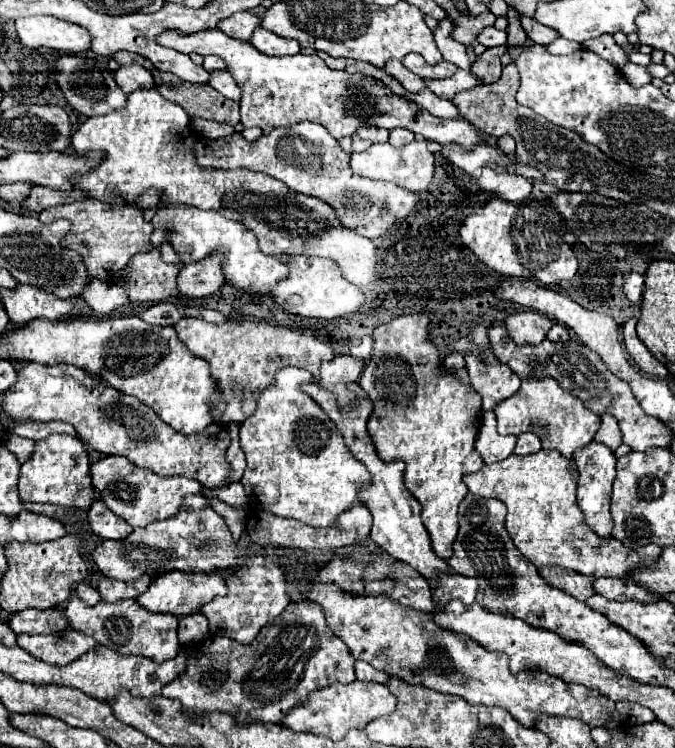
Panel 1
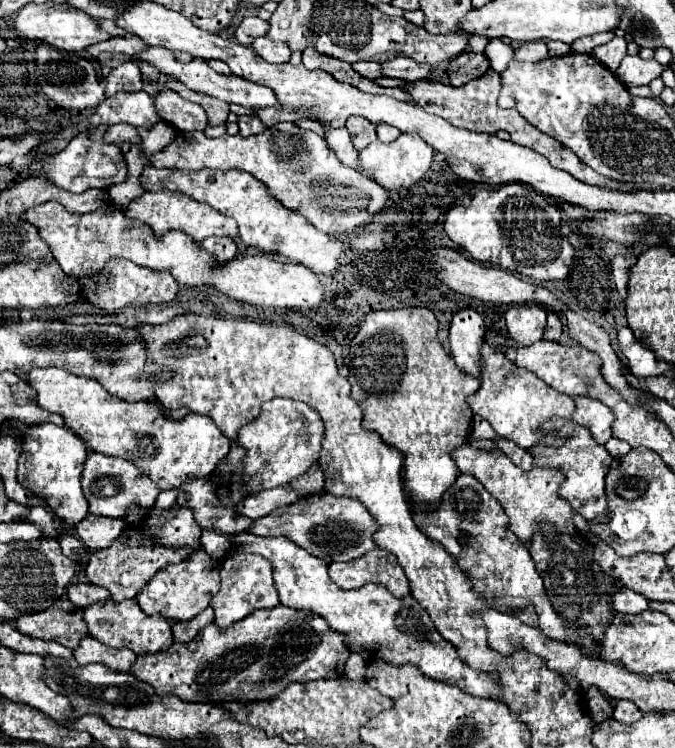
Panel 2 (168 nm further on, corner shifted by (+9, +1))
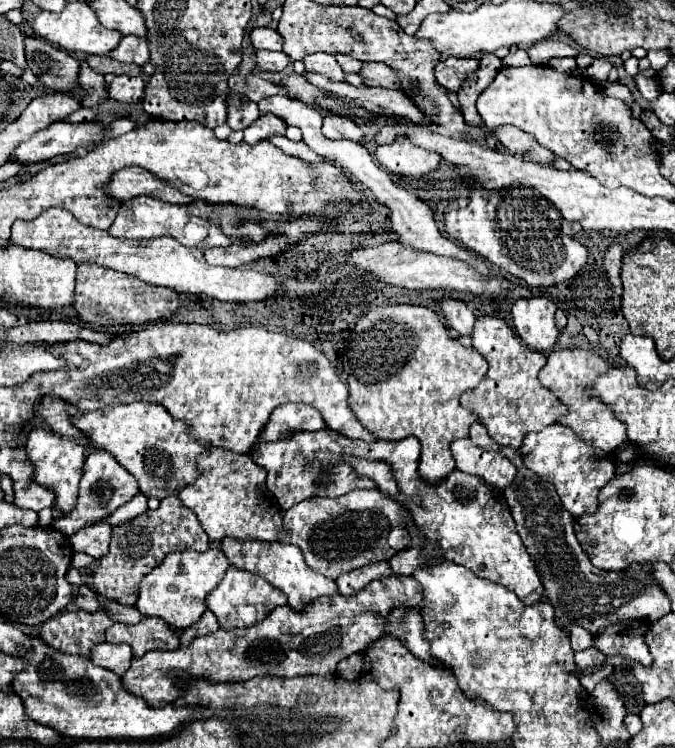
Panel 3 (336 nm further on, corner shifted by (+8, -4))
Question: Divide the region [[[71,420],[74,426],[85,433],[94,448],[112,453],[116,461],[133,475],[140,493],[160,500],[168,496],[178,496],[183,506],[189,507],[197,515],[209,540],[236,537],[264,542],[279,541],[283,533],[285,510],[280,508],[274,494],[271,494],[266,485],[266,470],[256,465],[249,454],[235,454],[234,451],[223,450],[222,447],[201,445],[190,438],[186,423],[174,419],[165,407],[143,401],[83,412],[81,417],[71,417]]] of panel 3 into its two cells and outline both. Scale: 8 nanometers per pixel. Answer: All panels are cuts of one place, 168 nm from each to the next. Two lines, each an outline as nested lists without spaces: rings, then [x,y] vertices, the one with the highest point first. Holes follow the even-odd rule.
[[[135,401],[83,412],[81,417],[71,417],[71,420],[94,448],[112,453],[116,461],[133,475],[139,492],[149,498],[161,500],[177,496],[184,487],[194,483],[199,475],[197,455],[208,449],[207,444],[201,445],[190,438],[186,423],[174,419],[162,405]]]
[[[208,447],[207,451],[197,455],[197,472],[199,475],[194,483],[184,487],[177,496],[182,500],[183,506],[189,507],[197,515],[209,540],[218,541],[224,537],[236,537],[264,542],[279,541],[283,533],[285,510],[280,508],[274,494],[271,494],[266,485],[266,470],[256,465],[249,454],[235,454],[234,451],[223,450],[222,447]]]

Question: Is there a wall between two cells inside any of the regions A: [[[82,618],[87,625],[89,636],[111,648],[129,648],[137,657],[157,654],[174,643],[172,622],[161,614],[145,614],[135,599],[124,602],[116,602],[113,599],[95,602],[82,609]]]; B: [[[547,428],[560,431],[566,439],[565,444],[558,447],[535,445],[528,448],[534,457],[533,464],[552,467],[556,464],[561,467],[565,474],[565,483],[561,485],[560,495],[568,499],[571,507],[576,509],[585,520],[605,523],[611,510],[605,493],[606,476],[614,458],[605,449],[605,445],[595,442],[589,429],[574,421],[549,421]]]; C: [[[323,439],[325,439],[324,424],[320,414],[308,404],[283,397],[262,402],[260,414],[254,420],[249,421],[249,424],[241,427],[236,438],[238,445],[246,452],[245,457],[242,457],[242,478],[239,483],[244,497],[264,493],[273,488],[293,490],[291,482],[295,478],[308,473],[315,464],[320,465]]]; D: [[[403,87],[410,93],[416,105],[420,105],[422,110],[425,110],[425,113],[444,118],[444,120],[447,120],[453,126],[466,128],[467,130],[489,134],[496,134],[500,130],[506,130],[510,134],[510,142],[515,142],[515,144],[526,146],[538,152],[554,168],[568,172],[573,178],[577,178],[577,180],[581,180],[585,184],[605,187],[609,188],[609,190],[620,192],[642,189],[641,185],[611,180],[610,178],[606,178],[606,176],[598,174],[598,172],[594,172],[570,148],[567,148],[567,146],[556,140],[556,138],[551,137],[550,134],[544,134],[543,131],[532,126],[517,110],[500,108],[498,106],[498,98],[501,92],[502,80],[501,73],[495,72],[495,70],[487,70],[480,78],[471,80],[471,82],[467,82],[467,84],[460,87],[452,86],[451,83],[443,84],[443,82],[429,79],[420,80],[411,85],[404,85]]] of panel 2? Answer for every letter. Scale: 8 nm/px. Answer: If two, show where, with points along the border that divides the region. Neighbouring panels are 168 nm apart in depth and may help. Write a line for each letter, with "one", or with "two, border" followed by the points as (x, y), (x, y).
A: one
B: one
C: one
D: one

